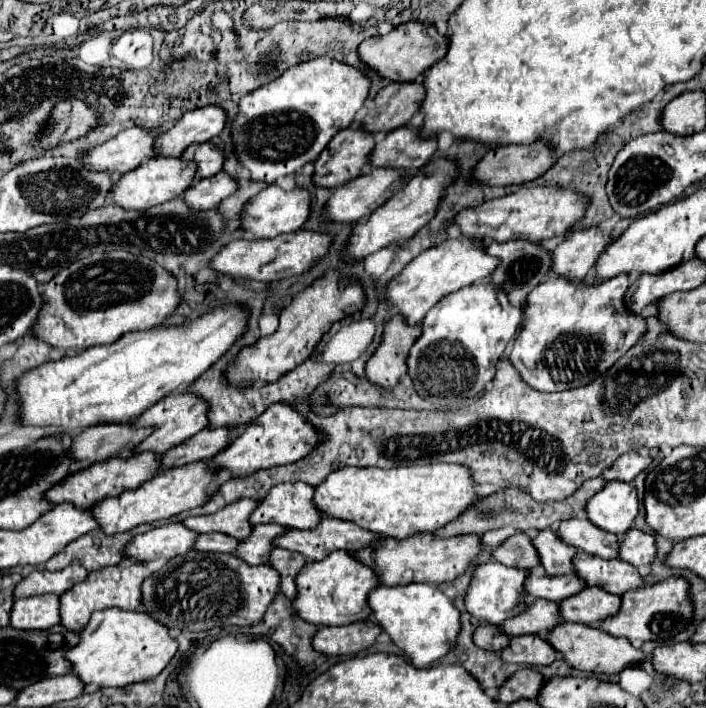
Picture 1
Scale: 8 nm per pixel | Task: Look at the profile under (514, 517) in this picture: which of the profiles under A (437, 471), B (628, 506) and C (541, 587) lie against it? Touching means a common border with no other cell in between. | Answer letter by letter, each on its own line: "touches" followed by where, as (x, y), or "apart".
A: touches (456, 516)
B: touches (584, 506)
C: apart

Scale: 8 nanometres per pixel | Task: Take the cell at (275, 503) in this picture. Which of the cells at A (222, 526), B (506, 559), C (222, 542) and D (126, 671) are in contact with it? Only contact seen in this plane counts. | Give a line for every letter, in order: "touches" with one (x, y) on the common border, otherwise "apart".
A: touches (249, 515)
B: apart
C: apart
D: apart

